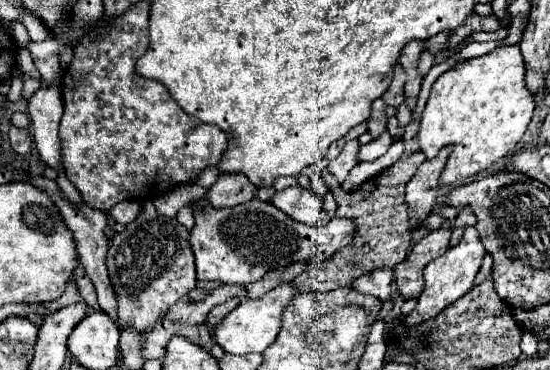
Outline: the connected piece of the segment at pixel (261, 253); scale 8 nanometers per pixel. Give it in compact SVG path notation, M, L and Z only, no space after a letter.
M251 199L249 203L215 209L201 201L203 209L195 213L195 227L191 229L191 245L195 253L197 279L199 281L219 281L219 283L253 283L259 281L267 271L291 265L295 261L309 261L313 255L321 253L329 257L333 251L343 249L353 237L353 221L351 219L331 219L325 227L309 227L293 221L283 211L273 207L271 203L263 203L259 199Z

